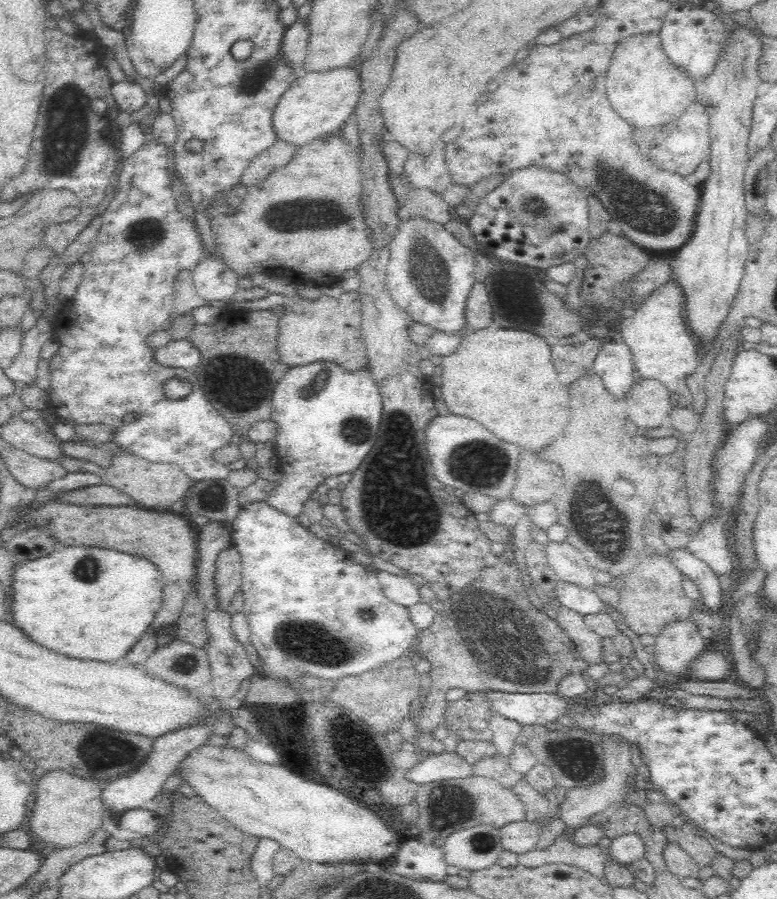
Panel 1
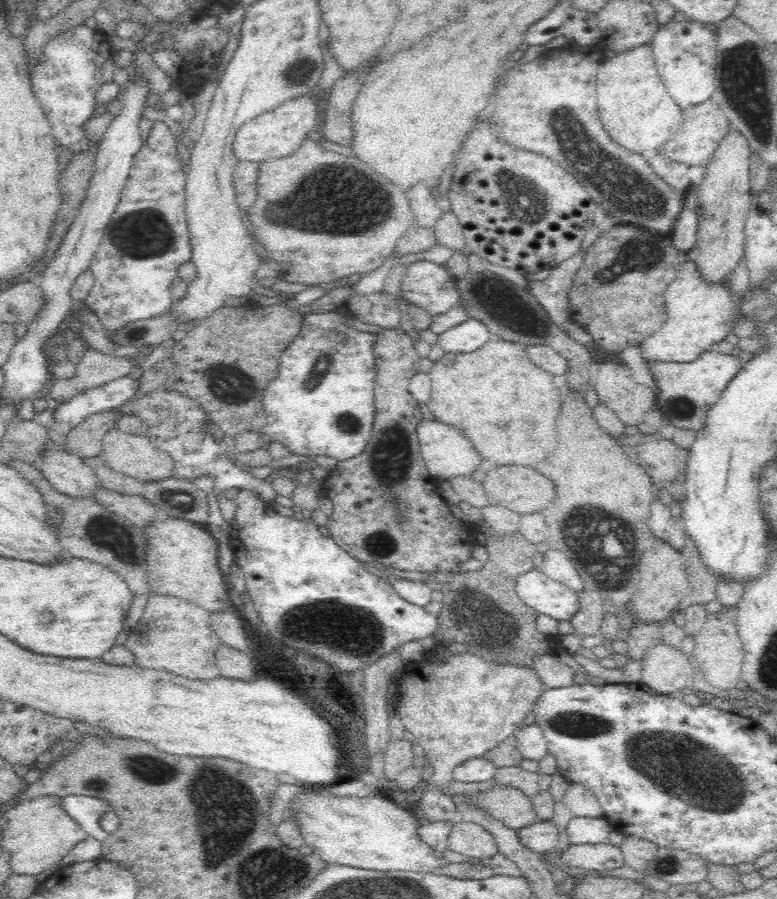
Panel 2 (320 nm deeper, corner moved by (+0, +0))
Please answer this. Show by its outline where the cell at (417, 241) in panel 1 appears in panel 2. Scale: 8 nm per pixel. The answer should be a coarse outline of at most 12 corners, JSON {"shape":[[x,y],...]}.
{"shape":[[410,259],[399,294],[436,316],[458,302],[441,262]]}

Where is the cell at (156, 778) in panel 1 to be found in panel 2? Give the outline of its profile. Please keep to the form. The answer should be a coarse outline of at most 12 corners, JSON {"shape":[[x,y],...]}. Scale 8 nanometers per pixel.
{"shape":[[74,794],[59,797],[66,815],[89,837],[104,842],[109,833],[98,818],[108,801]]}

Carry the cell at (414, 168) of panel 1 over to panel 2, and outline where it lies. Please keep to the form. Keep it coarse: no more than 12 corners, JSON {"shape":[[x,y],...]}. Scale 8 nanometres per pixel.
{"shape":[[424,183],[406,193],[416,226],[434,228],[443,214]]}

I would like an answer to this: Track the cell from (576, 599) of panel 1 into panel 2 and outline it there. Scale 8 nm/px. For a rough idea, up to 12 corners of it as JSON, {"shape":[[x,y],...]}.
{"shape":[[531,569],[515,580],[523,604],[558,622],[580,609],[577,594]]}

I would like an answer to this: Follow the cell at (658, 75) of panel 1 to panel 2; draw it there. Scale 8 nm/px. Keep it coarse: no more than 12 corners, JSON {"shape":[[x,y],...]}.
{"shape":[[651,42],[596,76],[600,122],[632,152],[660,148],[682,110]]}

